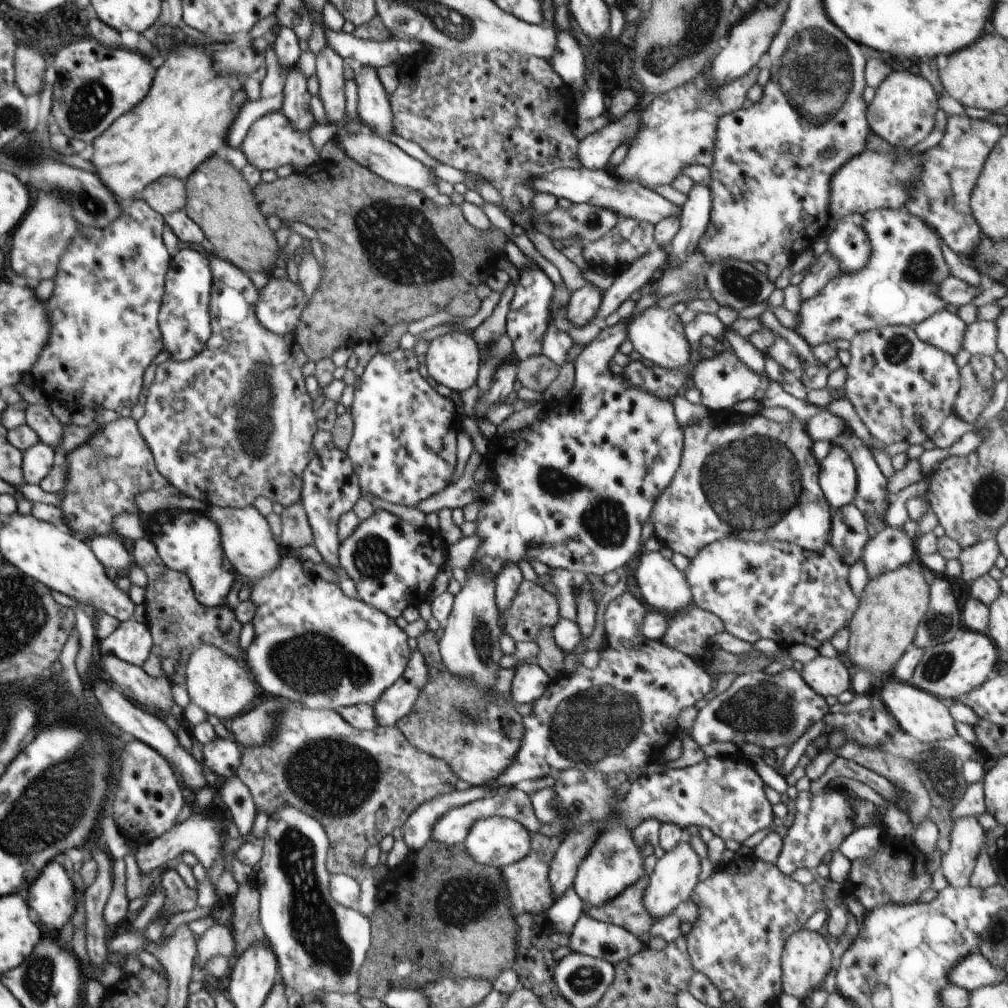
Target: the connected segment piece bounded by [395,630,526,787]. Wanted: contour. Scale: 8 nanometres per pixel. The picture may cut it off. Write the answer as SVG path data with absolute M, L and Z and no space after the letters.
M427 630L417 638L417 648L422 652L426 666L428 666L428 682L422 688L418 700L414 702L410 714L397 720L395 725L414 748L444 760L444 763L452 768L452 772L460 780L468 782L473 787L490 785L514 762L516 752L520 750L520 742L526 732L523 717L518 713L514 701L502 700L498 698L497 693L482 692L470 678L464 678L464 676L458 678L450 674L450 670L444 666L439 651L439 642L434 633Z

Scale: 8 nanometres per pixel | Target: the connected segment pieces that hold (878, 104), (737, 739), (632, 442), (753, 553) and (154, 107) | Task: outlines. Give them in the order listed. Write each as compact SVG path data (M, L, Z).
M907 70L894 71L876 89L874 100L867 104L867 121L876 136L892 144L895 149L909 152L934 130L940 95L921 75Z
M784 668L776 675L760 670L737 675L730 688L709 700L696 714L690 734L701 747L711 742L733 742L738 748L749 743L770 750L780 746L790 748L814 723L824 720L825 713L830 713L825 697L816 694L794 669Z
M622 318L613 326L602 325L602 330L596 338L587 344L574 361L575 382L568 395L561 401L553 401L544 407L544 418L534 421L521 430L512 432L510 436L497 434L491 441L485 459L491 459L493 469L498 476L494 493L487 497L480 505L478 513L475 535L482 542L473 554L471 566L474 562L480 562L480 568L484 574L488 574L492 580L496 574L502 570L506 562L518 563L520 560L540 560L546 562L552 569L566 569L568 572L580 572L580 576L604 576L616 568L622 568L625 564L640 554L642 551L642 528L644 523L650 518L652 508L658 500L658 496L666 490L670 484L676 470L680 466L683 452L683 428L676 420L674 406L671 400L660 400L652 396L650 392L636 388L626 382L623 374L615 374L610 370L610 361L614 354L619 351L620 345L626 340L626 324L628 318Z
M724 536L704 546L690 560L690 566L683 574L692 592L693 606L716 614L732 636L751 644L770 639L781 647L804 644L818 651L826 640L832 640L839 630L849 627L860 608L860 598L854 595L848 584L849 572L850 566L844 564L842 554L836 552L829 542L821 552L810 552L790 542L758 543Z
M197 43L182 44L170 50L164 64L156 69L156 76L148 96L110 125L110 128L98 136L92 144L92 158L96 174L104 186L124 202L130 198L139 198L142 192L155 180L164 176L174 176L186 180L192 172L212 156L220 154L228 142L228 128L240 114L240 108L247 103L244 92L244 78L232 74L216 74L212 64L212 54Z

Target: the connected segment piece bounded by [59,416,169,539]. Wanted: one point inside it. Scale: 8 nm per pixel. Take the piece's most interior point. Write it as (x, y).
(103, 476)

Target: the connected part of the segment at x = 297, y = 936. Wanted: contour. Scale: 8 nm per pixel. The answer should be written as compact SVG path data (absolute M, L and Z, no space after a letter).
M280 806L278 810L272 812L272 815L269 815L268 826L266 826L266 834L264 834L264 838L262 838L262 844L262 858L258 864L255 864L250 869L249 879L253 885L259 889L259 921L265 934L265 938L270 944L270 948L272 948L276 960L278 960L279 977L282 982L284 982L284 986L286 986L287 994L291 994L293 991L299 992L302 995L320 993L321 991L337 991L342 994L357 994L362 977L362 972L358 972L358 966L364 962L366 952L368 952L368 948L370 948L370 944L372 944L372 942L370 942L370 938L372 938L372 934L370 934L372 926L370 926L370 917L363 917L356 909L346 908L332 898L329 889L330 878L332 878L332 875L326 868L329 840L326 830L324 830L324 826L322 826L318 820L314 820L312 816L308 816L308 814L304 814L302 810L298 810L298 808L292 806Z

